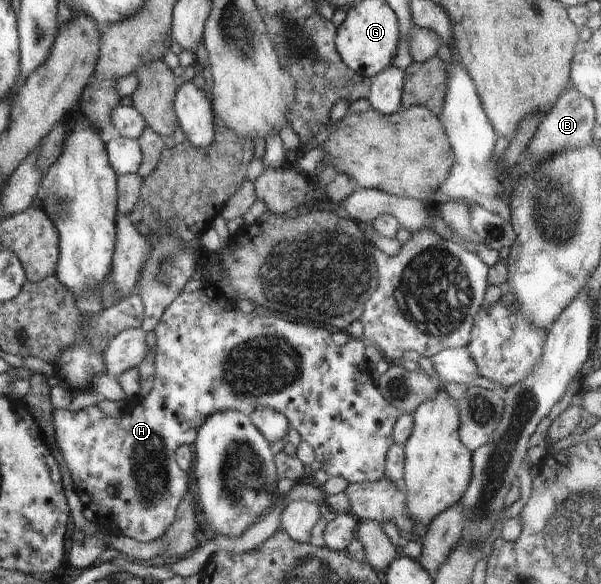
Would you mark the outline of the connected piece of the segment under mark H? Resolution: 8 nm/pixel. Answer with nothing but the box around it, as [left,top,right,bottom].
[53,278,399,543]

